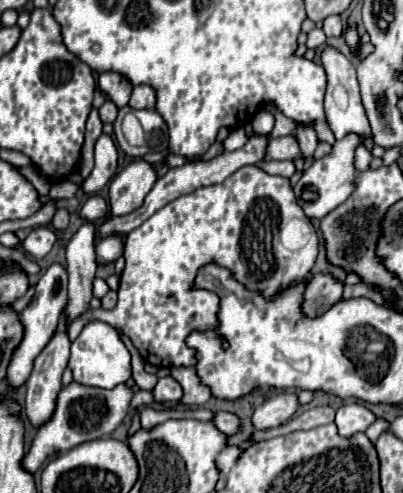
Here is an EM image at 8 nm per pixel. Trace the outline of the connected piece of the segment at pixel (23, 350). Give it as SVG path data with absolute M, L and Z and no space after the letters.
M52 264L46 270L46 274L38 280L34 300L30 302L30 306L26 310L22 310L20 318L22 318L22 324L24 324L24 340L16 348L16 352L12 356L12 362L8 366L8 382L10 382L12 388L18 388L20 384L24 384L28 380L34 358L42 352L42 348L50 342L52 334L56 332L58 318L60 318L60 314L62 314L62 310L66 306L66 282L68 282L66 268L60 266L60 264Z

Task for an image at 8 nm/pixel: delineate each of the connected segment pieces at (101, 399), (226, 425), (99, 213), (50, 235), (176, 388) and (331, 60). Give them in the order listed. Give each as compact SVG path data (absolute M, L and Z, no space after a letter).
M70 382L68 386L62 386L52 418L38 428L30 450L22 458L24 470L34 474L50 456L64 454L82 442L110 436L124 422L124 418L130 410L132 396L134 396L134 390L128 384L116 386L112 390L100 390L94 386L80 386L80 382Z
M216 412L214 424L226 436L234 436L234 434L240 432L240 418L236 414L232 414L232 412Z
M98 194L90 196L90 198L86 200L86 204L82 206L82 210L80 210L80 216L86 218L86 220L90 220L90 222L100 220L100 218L104 218L106 214L108 214L108 204L106 204Z
M40 226L40 228L34 228L26 240L24 240L24 250L30 252L32 256L36 258L44 258L52 246L56 244L56 232L50 230L48 226Z
M166 376L166 378L158 378L152 394L154 394L154 402L158 402L158 404L176 402L182 396L182 388L172 376Z
M326 44L322 54L320 54L322 66L326 70L326 78L328 78L328 88L326 88L326 100L324 100L324 110L326 110L326 120L330 124L330 130L334 132L336 140L342 140L346 134L356 132L366 136L364 146L368 150L372 150L372 140L370 140L370 132L368 132L368 118L364 112L364 106L360 102L360 90L358 90L358 80L356 80L356 66L352 60L348 60L340 50L336 50L334 46Z

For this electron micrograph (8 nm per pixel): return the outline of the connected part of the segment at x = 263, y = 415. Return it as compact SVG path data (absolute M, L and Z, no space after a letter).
M280 392L276 396L270 396L264 404L260 404L256 408L252 422L254 422L256 430L268 430L268 428L282 426L284 422L288 422L296 414L298 406L300 406L298 394Z

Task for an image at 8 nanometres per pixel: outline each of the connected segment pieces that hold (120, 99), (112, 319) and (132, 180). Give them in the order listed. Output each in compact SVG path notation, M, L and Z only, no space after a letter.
M104 72L104 74L100 74L98 77L98 88L102 90L102 92L106 92L108 98L110 98L118 108L122 108L122 106L128 104L128 98L130 98L134 86L130 84L128 78L124 78L124 76L118 74L118 72Z
M244 166L236 170L228 180L222 184L212 184L206 188L200 188L192 194L180 196L172 202L168 202L164 208L160 208L156 214L152 214L146 222L142 222L136 230L132 230L126 238L126 268L120 276L120 288L118 288L118 304L110 312L100 312L92 310L78 320L72 322L68 334L70 340L74 340L82 326L96 318L106 324L116 326L124 336L132 340L144 362L154 364L154 366L192 366L194 352L184 344L184 338L192 330L206 330L214 328L216 322L216 312L218 312L218 296L208 292L208 290L192 290L194 276L200 266L208 262L216 262L220 266L226 266L234 272L234 278L238 278L242 284L246 284L250 290L256 290L264 294L266 298L274 296L276 292L288 288L292 282L298 278L304 278L316 258L318 258L318 234L312 232L312 238L308 246L302 250L290 252L280 244L280 226L284 226L292 218L302 218L306 220L306 214L302 208L296 204L294 192L290 188L288 178L284 176L270 176L258 166Z
M142 158L130 162L110 182L110 214L122 216L140 208L146 194L156 184L156 178L158 172L150 162Z

